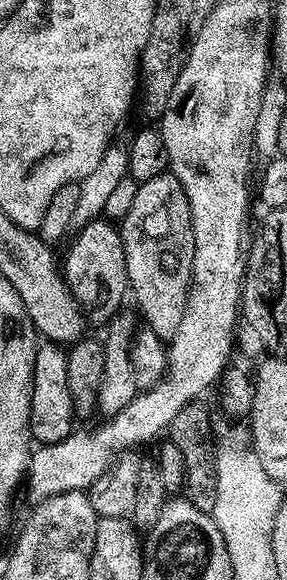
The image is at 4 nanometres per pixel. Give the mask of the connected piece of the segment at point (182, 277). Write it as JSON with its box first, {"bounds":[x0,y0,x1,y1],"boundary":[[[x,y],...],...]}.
{"bounds":[119,170,195,342],"boundary":[[[166,170],[150,181],[138,183],[135,202],[119,222],[119,231],[131,296],[137,299],[147,328],[162,342],[168,342],[178,332],[187,306],[195,254],[191,210],[179,178]]]}

